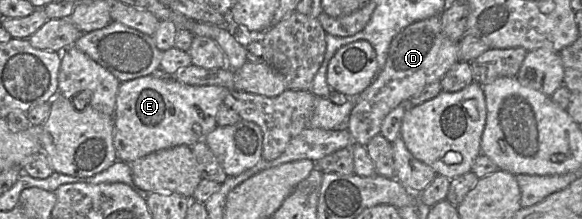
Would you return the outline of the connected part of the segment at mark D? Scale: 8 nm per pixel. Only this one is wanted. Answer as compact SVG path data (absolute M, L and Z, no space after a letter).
M440 16L417 21L404 28L390 43L384 67L371 84L354 98L347 129L353 143L366 146L377 134L384 118L401 102L420 93L427 85L440 82L457 63L458 42L450 40L442 31Z

